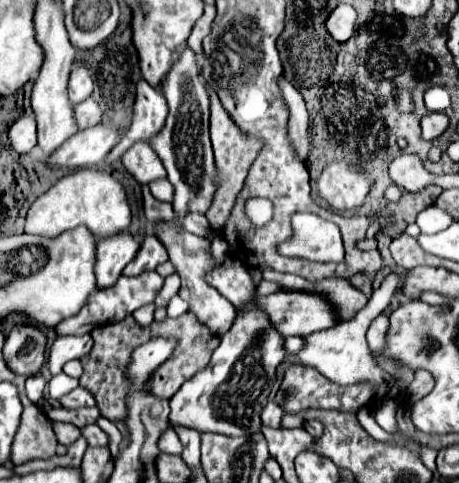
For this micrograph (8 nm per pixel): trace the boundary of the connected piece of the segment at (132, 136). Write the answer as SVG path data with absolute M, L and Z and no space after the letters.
M139 81L137 83L137 99L135 99L133 123L127 129L125 137L109 153L107 163L119 159L137 141L149 143L165 127L167 115L169 115L169 107L165 103L165 97L157 89L149 87L145 81Z

